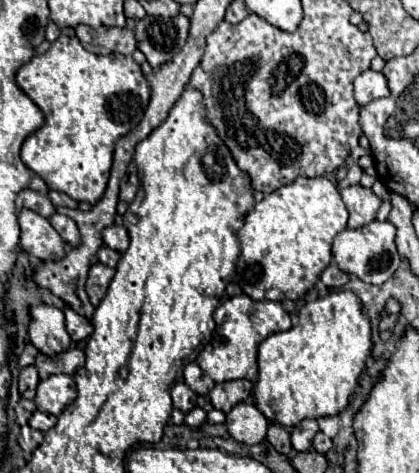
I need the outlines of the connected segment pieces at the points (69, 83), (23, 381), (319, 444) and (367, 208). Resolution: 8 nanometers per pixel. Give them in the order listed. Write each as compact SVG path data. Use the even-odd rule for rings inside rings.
M60 36L52 42L46 54L34 56L28 64L24 64L16 74L18 86L34 100L34 104L44 112L46 122L40 130L30 134L22 144L22 162L36 172L50 190L58 190L68 194L72 200L86 200L96 204L108 184L108 174L112 168L114 144L118 138L128 134L144 116L144 110L150 102L150 86L142 76L140 66L132 60L132 56L124 54L108 54L98 56L88 52L80 40L74 36Z
M34 366L22 368L22 372L20 372L20 376L18 376L18 382L20 382L20 392L24 392L24 390L28 390L28 388L36 388L38 382L40 382L36 368L34 368Z
M318 432L318 434L316 434L316 438L314 438L314 442L312 442L312 446L314 446L314 450L316 450L316 452L326 454L326 452L332 448L332 440L330 440L326 434Z
M348 186L340 190L342 200L350 212L348 228L360 228L364 224L370 224L376 220L376 212L380 208L380 200L370 188L364 186Z

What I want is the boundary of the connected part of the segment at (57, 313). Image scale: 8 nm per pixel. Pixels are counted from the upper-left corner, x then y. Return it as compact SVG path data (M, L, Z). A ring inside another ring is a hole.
M38 304L36 308L32 308L32 326L28 330L30 334L30 342L46 356L54 356L56 352L48 346L48 338L54 336L62 350L68 350L70 346L70 336L66 332L64 326L64 314L62 310L58 310L56 306L48 306L48 304Z

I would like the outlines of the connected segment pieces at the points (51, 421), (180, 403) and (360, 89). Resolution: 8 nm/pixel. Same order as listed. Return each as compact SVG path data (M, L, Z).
M36 410L36 412L32 414L32 418L30 418L30 426L32 426L34 430L40 430L40 432L50 430L54 424L56 424L56 416L44 414L44 412L38 412L38 410Z
M178 382L172 388L172 402L174 402L174 406L178 410L182 410L186 414L186 412L190 412L196 406L196 394L184 382Z
M362 72L356 80L354 80L354 98L360 106L366 106L368 102L388 96L388 86L386 86L386 78L382 72Z

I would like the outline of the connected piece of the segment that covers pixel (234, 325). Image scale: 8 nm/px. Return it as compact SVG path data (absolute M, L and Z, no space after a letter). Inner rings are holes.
M242 294L236 298L228 298L222 302L214 312L216 330L210 340L210 344L200 352L196 358L198 366L214 380L214 382L228 382L228 380L256 380L258 378L258 364L256 364L256 352L258 344L268 338L274 332L288 330L292 326L288 312L282 308L280 302L272 300L252 300L250 296Z

